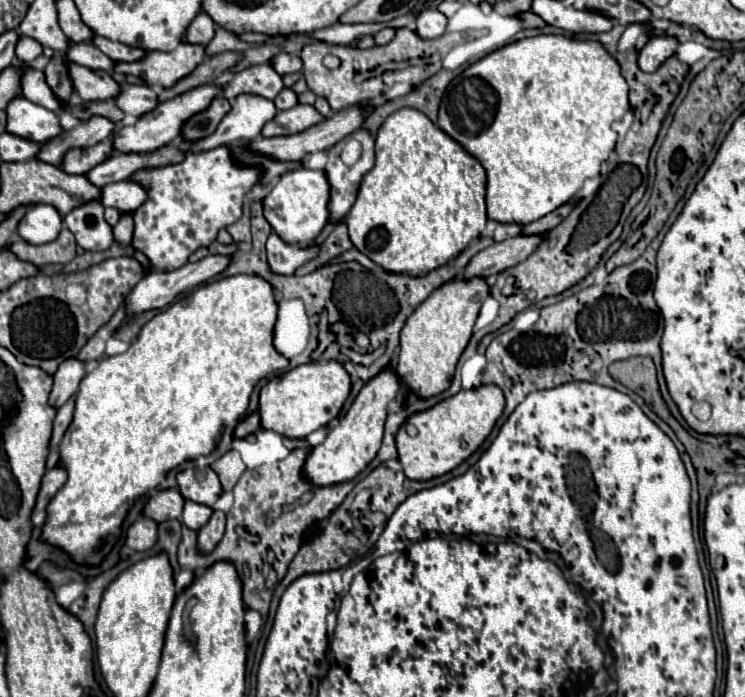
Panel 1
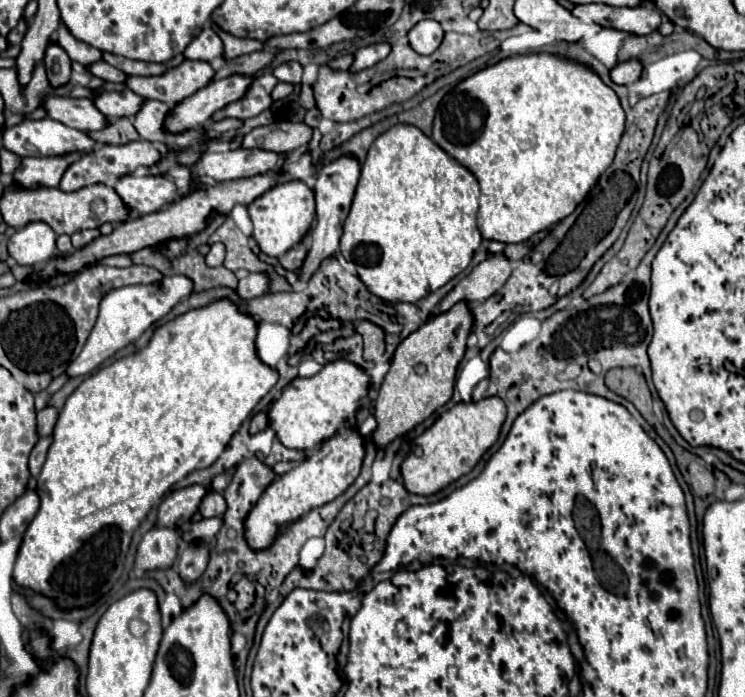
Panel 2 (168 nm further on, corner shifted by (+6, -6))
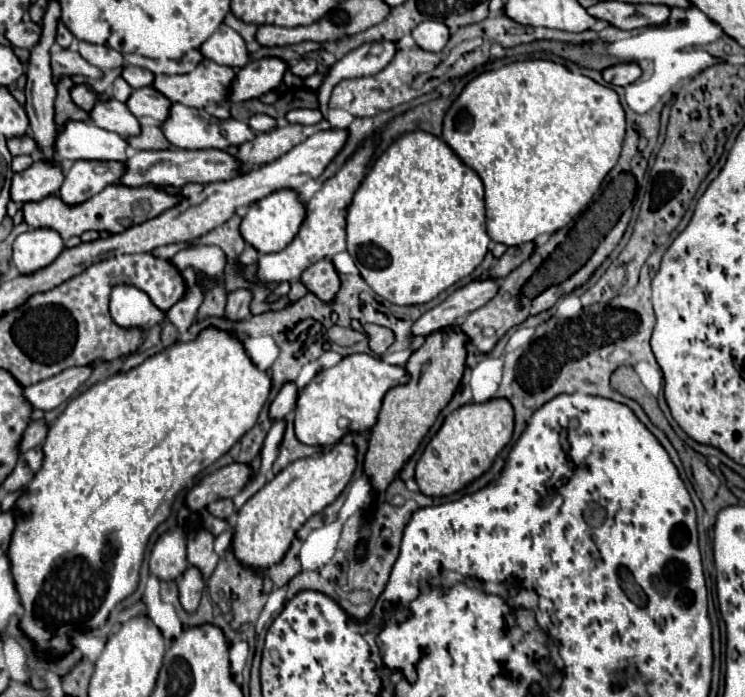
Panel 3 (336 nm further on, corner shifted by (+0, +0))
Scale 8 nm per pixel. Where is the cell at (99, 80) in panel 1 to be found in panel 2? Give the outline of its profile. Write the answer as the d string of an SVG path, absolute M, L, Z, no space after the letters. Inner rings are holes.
M124 89L122 93L116 91L100 91L92 99L96 103L96 109L104 113L108 119L118 119L118 117L132 117L142 105L142 97L136 95L130 89Z

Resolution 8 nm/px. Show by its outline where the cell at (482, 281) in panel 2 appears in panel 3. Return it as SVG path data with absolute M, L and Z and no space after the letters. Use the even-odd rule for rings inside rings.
M484 279L484 281L472 281L460 289L456 289L444 303L436 305L434 309L426 311L414 325L412 335L414 337L428 337L436 331L442 331L458 317L464 317L482 305L486 305L498 291L498 281Z

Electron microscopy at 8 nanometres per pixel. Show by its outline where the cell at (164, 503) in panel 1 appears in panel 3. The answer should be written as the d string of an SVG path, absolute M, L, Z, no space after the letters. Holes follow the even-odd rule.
M226 465L212 475L204 477L188 495L186 503L192 511L204 509L208 503L226 499L226 497L236 497L244 485L254 477L254 471L250 465Z

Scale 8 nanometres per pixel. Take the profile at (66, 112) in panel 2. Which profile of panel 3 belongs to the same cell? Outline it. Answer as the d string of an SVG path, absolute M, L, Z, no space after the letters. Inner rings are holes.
M116 99L96 103L90 117L98 127L102 127L106 131L114 131L114 133L118 133L122 137L140 135L138 119L130 113L130 109L124 103L116 101Z

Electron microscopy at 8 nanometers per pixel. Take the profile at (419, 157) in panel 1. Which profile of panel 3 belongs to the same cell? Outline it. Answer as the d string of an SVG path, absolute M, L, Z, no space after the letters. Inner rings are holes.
M414 131L394 141L366 173L346 213L348 253L364 281L394 305L422 305L468 277L488 253L484 185L438 137Z

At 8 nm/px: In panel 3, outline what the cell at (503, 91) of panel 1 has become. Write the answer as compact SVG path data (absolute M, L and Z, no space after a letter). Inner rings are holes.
M532 59L532 61L516 61L516 63L508 63L500 69L494 71L486 71L482 75L478 75L476 79L472 79L464 91L458 95L458 99L454 101L454 105L448 109L446 117L444 117L444 133L442 139L452 147L452 151L468 165L472 167L478 177L484 183L486 189L486 217L488 217L488 235L492 241L496 243L504 243L508 247L518 247L526 241L534 241L538 235L542 233L556 233L558 229L562 229L564 225L568 225L572 221L572 217L576 217L594 197L594 193L598 191L600 183L604 181L606 173L616 165L618 157L620 157L620 149L622 149L622 141L624 141L624 109L620 105L618 95L584 77L584 75L576 75L572 71L568 71L564 65L552 63L552 61L544 61L544 59Z

